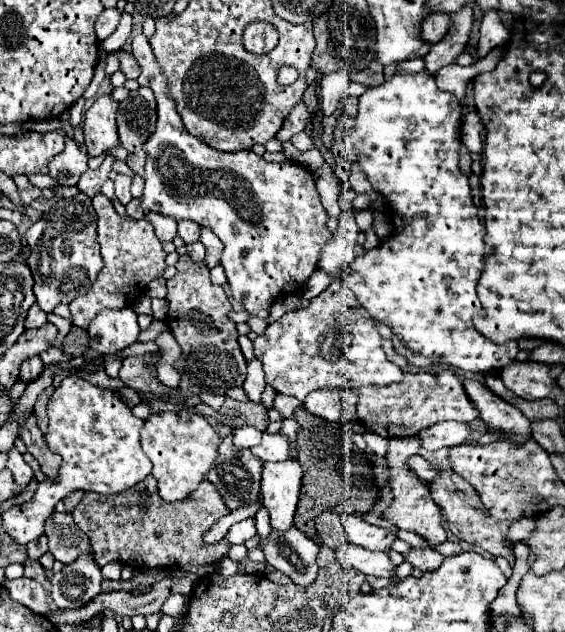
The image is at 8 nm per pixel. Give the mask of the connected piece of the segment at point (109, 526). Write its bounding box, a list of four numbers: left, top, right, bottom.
[73,474,229,570]

